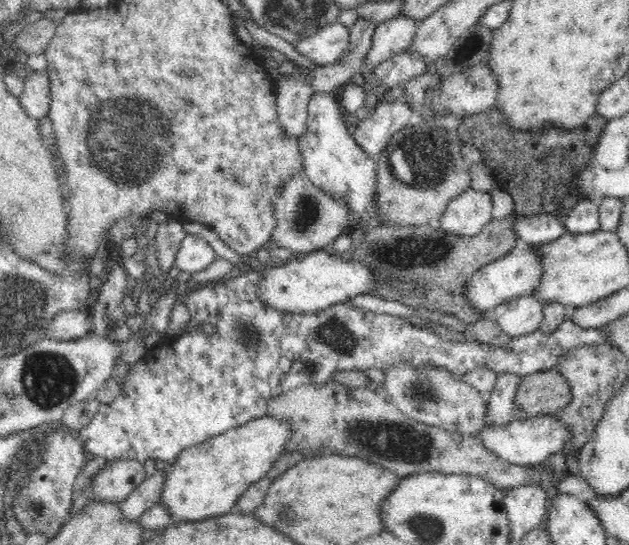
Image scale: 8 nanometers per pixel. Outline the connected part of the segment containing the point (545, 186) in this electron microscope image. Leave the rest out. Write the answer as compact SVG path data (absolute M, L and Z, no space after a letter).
M491 107L464 118L457 131L457 137L463 143L472 145L482 152L483 164L495 171L497 187L512 195L516 215L569 214L574 205L583 200L573 179L581 169L589 165L592 153L606 126L606 119L596 113L579 127L573 128L573 131L565 131L565 127L549 127L548 130L544 129L538 133L539 135L529 135L529 131L509 131L509 127L503 127L503 121L502 111Z

